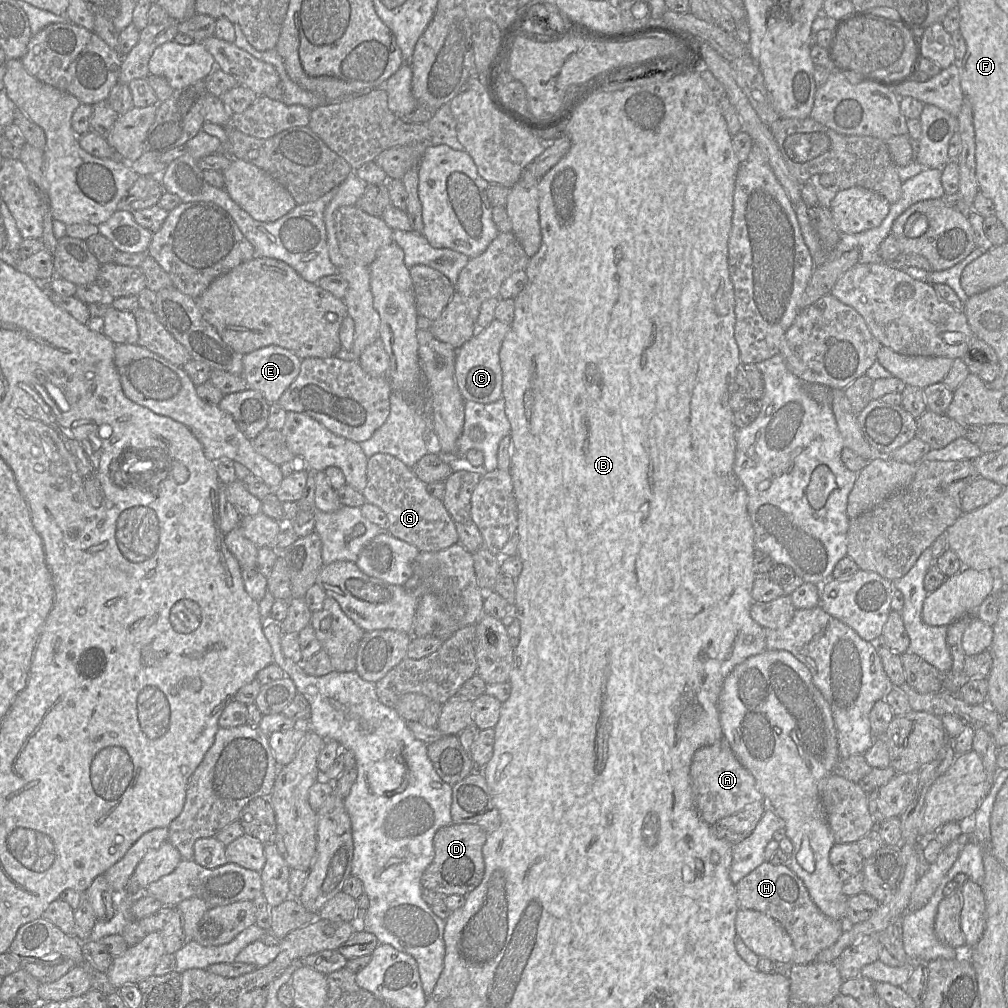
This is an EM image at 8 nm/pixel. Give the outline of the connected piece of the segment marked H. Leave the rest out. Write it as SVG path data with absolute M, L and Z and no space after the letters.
M763 862L735 884L739 909L752 909L778 921L792 939L795 965L808 964L842 935L846 922L823 914L811 899L803 881L788 867Z

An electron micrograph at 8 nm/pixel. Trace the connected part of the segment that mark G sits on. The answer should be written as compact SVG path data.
M377 453L368 458L367 484L363 490L367 503L378 506L387 516L387 531L420 551L436 552L459 542L456 522L442 500L430 495L411 468L392 455Z

